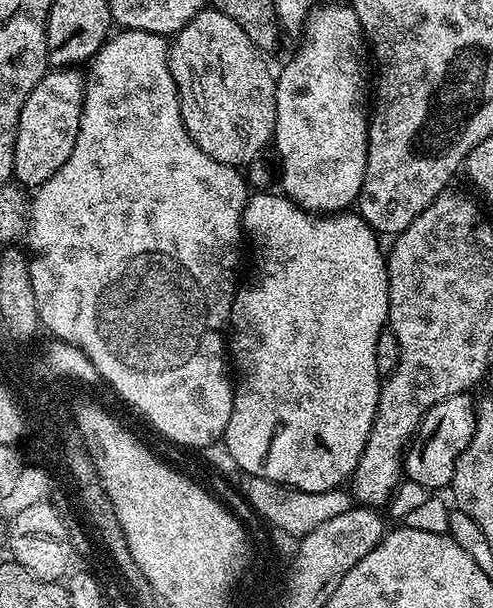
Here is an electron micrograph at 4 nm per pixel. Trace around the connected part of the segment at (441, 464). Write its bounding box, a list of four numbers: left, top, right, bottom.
[403,393,477,491]

